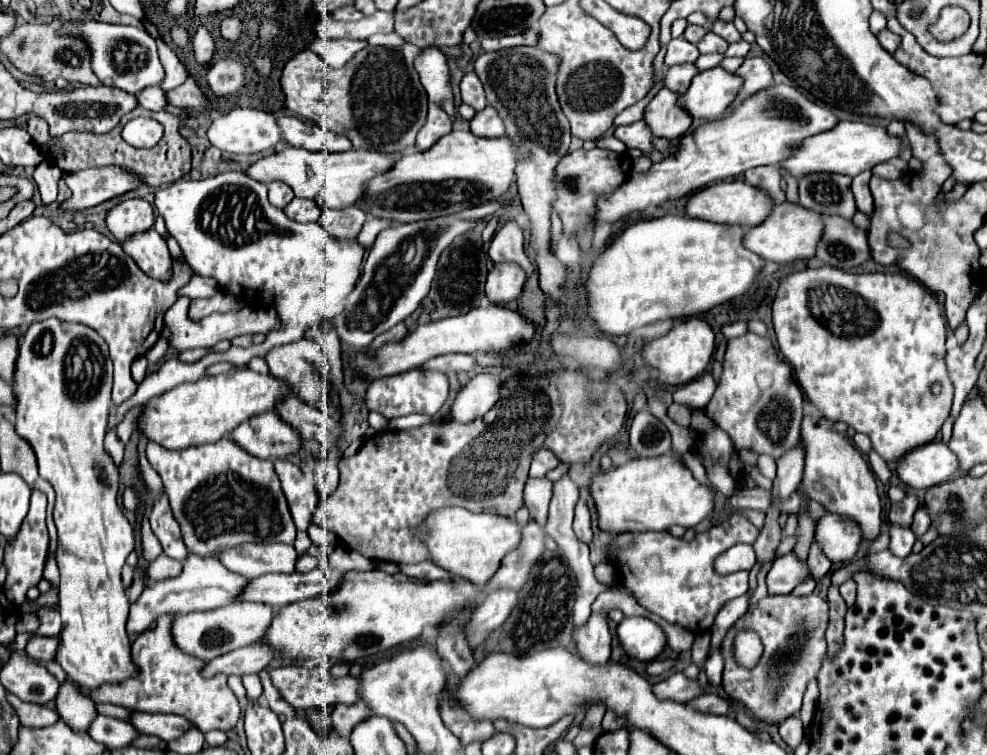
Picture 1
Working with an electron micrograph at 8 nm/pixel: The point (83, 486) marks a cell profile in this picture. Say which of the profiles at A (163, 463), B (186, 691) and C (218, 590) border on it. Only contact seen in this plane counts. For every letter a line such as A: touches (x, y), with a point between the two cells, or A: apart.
A: apart
B: touches (126, 679)
C: touches (126, 620)

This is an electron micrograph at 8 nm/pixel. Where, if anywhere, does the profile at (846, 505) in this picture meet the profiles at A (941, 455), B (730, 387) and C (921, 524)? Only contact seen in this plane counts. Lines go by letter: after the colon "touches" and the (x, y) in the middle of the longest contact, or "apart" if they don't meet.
A: apart
B: touches (800, 429)
C: apart

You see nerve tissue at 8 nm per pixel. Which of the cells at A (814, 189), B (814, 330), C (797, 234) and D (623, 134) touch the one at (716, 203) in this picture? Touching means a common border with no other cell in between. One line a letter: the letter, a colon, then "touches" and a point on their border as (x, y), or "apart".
A: apart
B: apart
C: touches (762, 221)
D: apart

